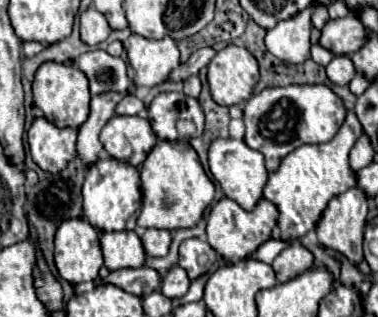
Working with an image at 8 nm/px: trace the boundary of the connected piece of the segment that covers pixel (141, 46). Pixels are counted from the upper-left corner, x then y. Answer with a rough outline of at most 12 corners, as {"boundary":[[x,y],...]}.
{"boundary":[[133,33],[125,51],[135,85],[155,87],[179,67],[171,37]]}

